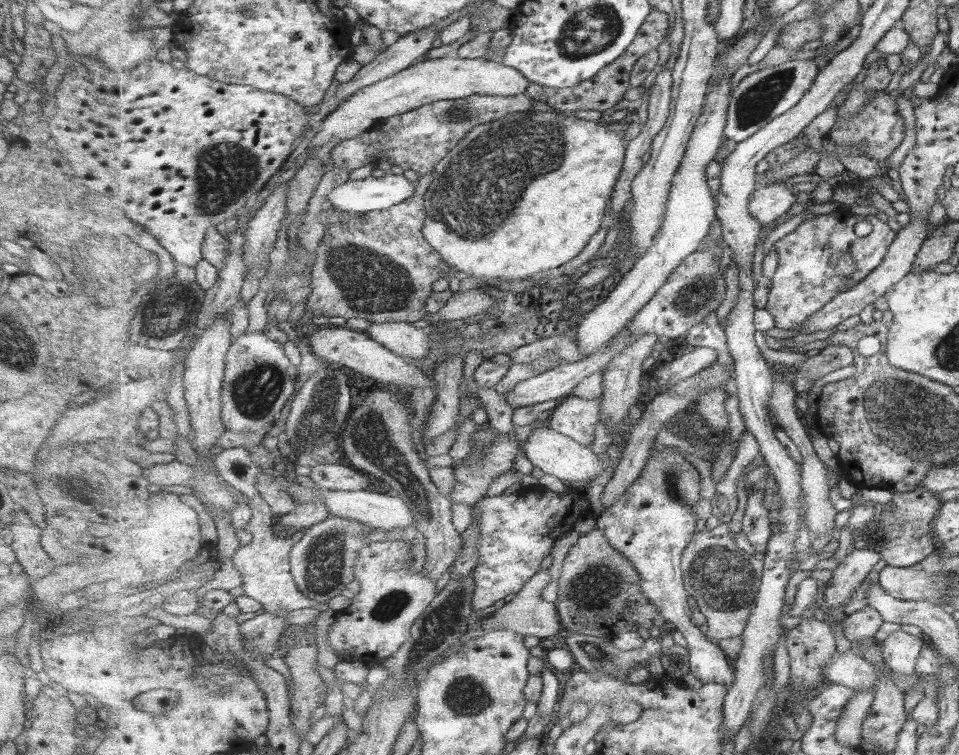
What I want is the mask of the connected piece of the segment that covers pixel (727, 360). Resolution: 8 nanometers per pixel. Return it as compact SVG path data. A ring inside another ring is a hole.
M713 311L713 313L709 313L709 316L689 329L685 342L695 347L703 347L705 345L715 347L717 353L719 353L717 363L725 365L731 371L731 378L729 378L729 382L725 386L726 392L739 396L739 388L737 388L737 380L735 380L735 358L729 352L727 339L725 329L721 326L717 314Z

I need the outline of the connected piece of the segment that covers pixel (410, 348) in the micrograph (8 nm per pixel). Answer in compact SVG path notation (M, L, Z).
M412 322L373 323L368 334L410 361L425 358L432 350L428 328L415 328Z

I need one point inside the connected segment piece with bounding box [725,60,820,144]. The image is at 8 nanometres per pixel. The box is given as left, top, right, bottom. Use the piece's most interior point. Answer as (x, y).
(760, 97)

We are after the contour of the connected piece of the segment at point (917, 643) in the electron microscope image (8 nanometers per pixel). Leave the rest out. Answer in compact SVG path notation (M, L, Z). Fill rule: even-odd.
M899 630L890 634L882 643L885 661L890 668L899 674L910 676L916 674L915 666L921 656L921 650L929 642Z

